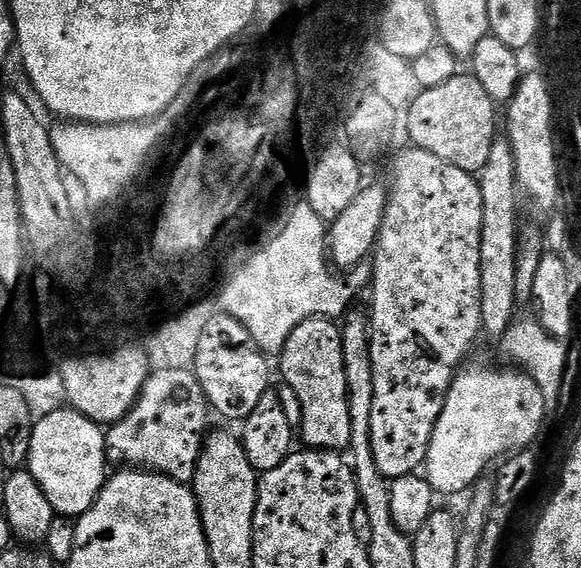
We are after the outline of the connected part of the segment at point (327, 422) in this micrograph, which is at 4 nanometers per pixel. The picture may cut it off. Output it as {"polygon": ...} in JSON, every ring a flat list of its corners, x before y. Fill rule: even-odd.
{"polygon":[[308,318,286,340,278,355,280,374,285,387,293,390,301,404,301,422,298,434,304,437,303,445,313,450,347,451,350,447,350,404,346,392,346,364,342,360,340,326,330,318]]}

